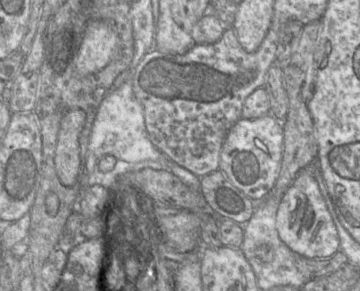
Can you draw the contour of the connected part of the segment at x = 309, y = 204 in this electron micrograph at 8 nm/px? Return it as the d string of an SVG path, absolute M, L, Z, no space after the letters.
M304 167L284 192L276 215L276 229L280 239L295 253L310 259L326 259L340 249L335 223L326 206L311 167Z

